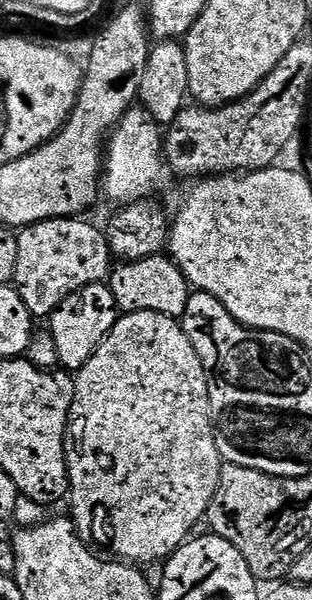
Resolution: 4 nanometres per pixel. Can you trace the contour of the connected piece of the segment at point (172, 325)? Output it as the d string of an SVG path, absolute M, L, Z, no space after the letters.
M139 311L118 316L115 327L103 339L103 343L91 355L91 359L79 371L75 381L75 400L71 414L71 453L69 463L69 484L73 493L72 520L77 526L77 532L85 535L93 525L93 509L105 508L109 512L109 529L113 532L113 549L118 558L138 566L146 567L152 561L164 563L172 557L173 552L194 536L197 524L206 520L211 503L215 499L215 491L219 487L223 458L221 446L215 428L213 409L209 405L211 377L205 367L205 362L195 351L191 339L187 339L185 329L180 320L168 317L155 311Z

